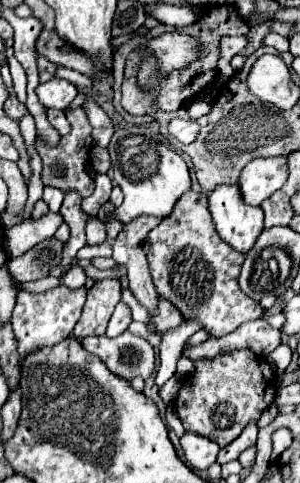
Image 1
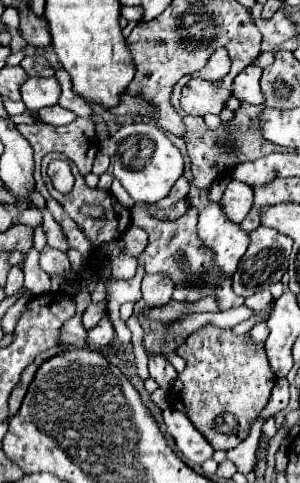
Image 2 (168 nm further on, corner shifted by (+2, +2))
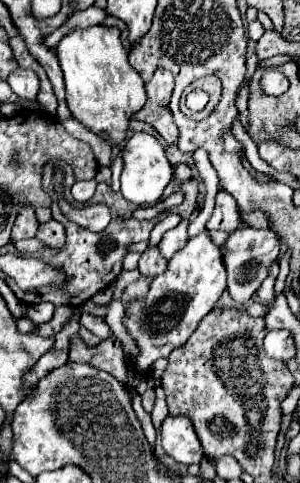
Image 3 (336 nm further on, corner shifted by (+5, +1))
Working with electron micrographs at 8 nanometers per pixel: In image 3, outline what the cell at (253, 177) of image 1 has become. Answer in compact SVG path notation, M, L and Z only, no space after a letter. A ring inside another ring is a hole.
M223 189L217 193L217 203L213 209L211 219L207 221L207 231L219 229L219 231L227 231L233 233L237 227L241 225L241 215L239 215L239 205L237 201L233 201L233 197L229 197L229 193L225 193Z

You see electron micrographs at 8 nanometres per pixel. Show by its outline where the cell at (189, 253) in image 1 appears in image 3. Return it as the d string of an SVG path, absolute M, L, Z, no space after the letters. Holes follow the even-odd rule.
M181 221L177 227L165 231L161 243L159 243L159 251L165 259L171 259L175 251L179 251L181 247L185 247L185 241L187 241L187 225L189 221Z

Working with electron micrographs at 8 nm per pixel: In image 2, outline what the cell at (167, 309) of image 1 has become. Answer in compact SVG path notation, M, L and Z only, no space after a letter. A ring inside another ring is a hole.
M144 274L142 280L142 300L152 306L160 308L172 300L174 284L164 274Z

